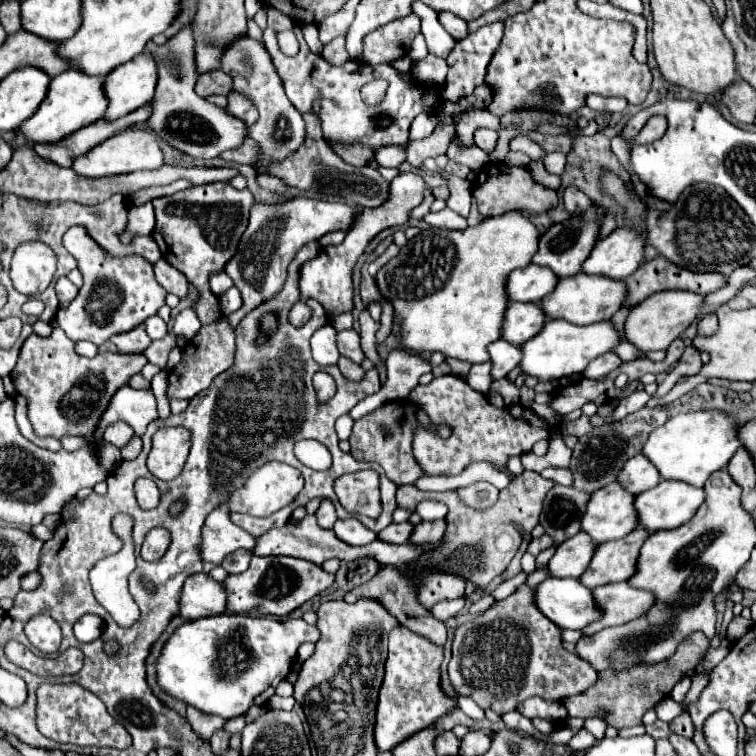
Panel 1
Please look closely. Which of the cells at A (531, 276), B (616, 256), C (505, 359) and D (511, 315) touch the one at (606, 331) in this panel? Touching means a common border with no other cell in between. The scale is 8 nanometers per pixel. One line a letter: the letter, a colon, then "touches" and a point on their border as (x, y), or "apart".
A: apart
B: apart
C: touches (519, 355)
D: touches (534, 335)

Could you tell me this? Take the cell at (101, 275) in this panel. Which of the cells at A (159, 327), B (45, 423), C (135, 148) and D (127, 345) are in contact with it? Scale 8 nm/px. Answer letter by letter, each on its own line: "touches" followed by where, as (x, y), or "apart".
A: touches (149, 317)
B: touches (67, 335)
C: apart
D: touches (125, 332)

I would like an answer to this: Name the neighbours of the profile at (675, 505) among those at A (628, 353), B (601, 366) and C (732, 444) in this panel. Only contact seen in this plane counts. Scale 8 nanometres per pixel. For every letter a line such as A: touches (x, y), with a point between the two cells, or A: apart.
A: apart
B: apart
C: touches (682, 481)

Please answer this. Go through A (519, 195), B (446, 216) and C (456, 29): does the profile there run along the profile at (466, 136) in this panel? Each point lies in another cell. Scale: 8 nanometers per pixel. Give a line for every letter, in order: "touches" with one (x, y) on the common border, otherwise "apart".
A: apart
B: apart
C: apart

